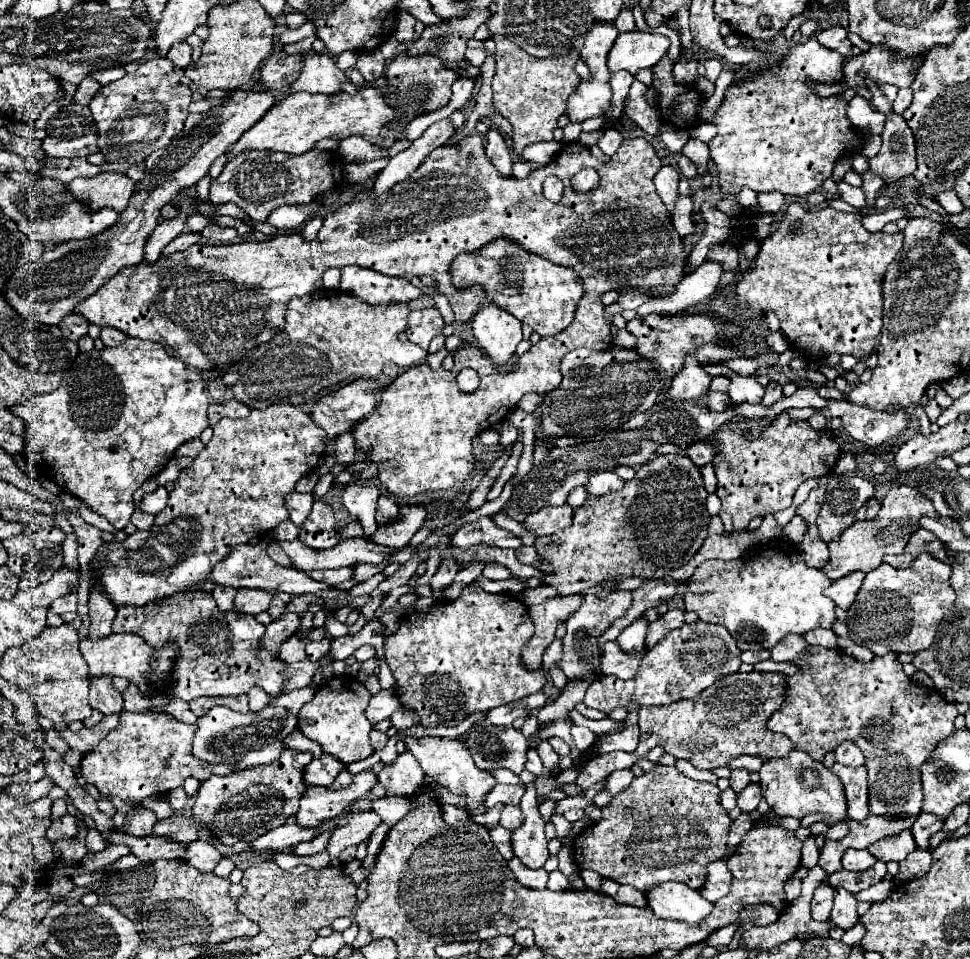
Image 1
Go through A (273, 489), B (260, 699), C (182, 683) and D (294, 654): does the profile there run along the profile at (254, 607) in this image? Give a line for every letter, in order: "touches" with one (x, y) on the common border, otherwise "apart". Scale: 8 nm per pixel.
A: apart
B: apart
C: touches (243, 613)
D: apart

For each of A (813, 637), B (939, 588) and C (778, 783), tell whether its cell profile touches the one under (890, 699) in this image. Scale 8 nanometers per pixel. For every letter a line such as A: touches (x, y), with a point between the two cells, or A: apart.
A: touches (822, 646)
B: touches (886, 653)
C: touches (807, 754)

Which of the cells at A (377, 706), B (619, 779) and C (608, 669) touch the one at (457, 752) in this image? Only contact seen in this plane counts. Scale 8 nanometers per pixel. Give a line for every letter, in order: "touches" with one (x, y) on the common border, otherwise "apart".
A: apart
B: apart
C: apart

